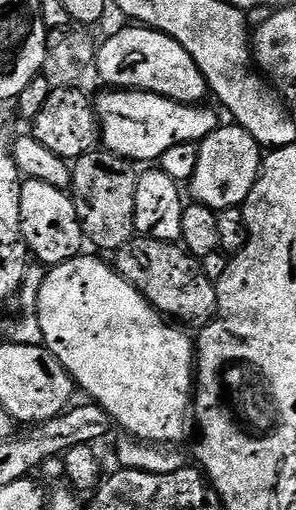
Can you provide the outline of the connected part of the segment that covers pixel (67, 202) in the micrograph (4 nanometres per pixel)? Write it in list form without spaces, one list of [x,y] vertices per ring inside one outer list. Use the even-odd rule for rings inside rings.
[[[24,180],[21,187],[21,227],[23,240],[34,260],[48,267],[65,263],[84,252],[85,230],[75,206],[75,199],[66,189],[47,182]]]

